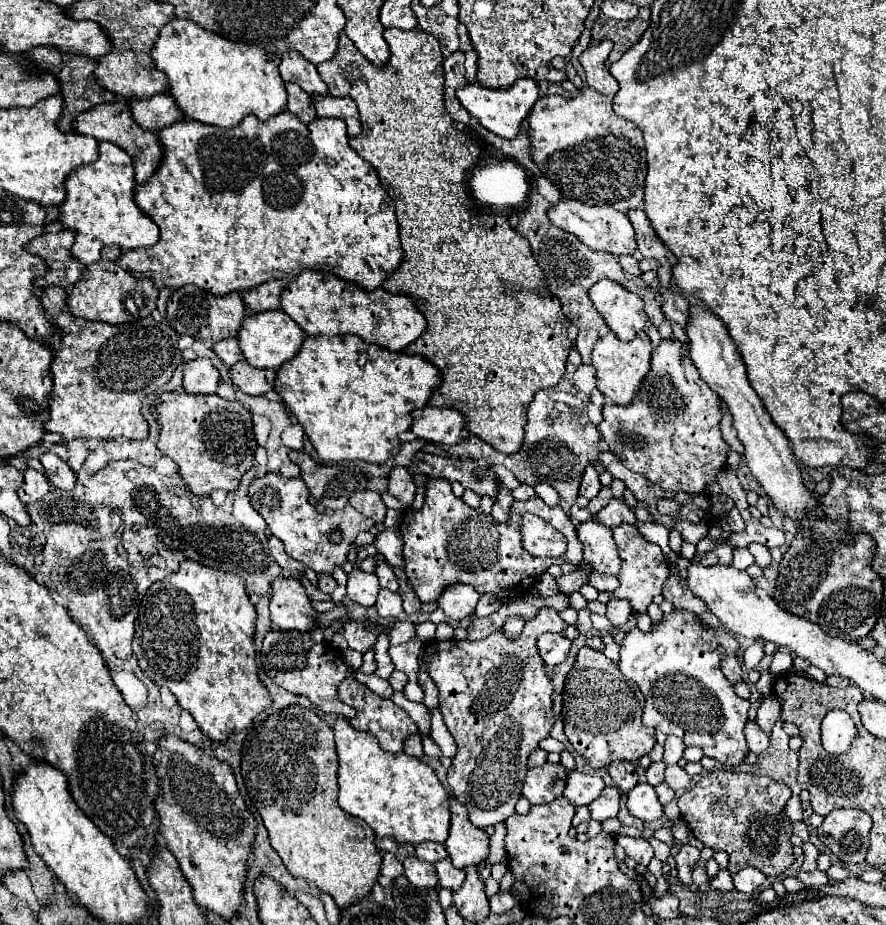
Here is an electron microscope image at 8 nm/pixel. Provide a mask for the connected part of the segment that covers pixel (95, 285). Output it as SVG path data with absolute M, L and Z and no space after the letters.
M62 230L54 234L40 234L34 240L30 240L24 248L30 254L40 256L46 262L46 274L42 278L36 278L34 284L44 286L60 286L66 290L66 306L76 318L84 320L100 320L108 324L126 324L134 322L138 318L150 316L150 312L156 308L158 290L150 280L138 280L130 276L128 272L122 272L122 268L116 262L110 260L98 260L90 266L78 264L70 256L70 246L74 244L74 232Z

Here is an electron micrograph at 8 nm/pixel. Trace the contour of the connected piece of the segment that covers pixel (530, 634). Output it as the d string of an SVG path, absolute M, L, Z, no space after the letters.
M542 608L534 620L528 620L518 640L508 640L504 632L494 632L484 640L450 640L440 642L440 652L428 658L430 676L438 686L438 702L448 732L456 740L458 754L448 770L448 782L454 796L470 806L470 822L478 828L488 828L504 822L514 814L514 806L520 798L524 776L528 772L528 756L538 748L538 742L548 736L554 726L552 716L552 682L544 672L544 662L538 654L536 640L546 632L562 632L568 624L552 608Z

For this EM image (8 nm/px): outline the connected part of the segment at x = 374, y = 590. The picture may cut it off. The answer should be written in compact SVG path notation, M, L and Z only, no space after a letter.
M354 568L348 574L348 598L364 608L374 606L378 596L378 578L372 572Z

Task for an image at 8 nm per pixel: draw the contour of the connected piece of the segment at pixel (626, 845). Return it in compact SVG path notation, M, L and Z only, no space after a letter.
M618 836L616 842L624 848L626 856L630 856L636 864L640 866L648 866L648 862L652 860L654 856L654 850L652 846L648 844L648 840L644 838L632 838L632 836Z

